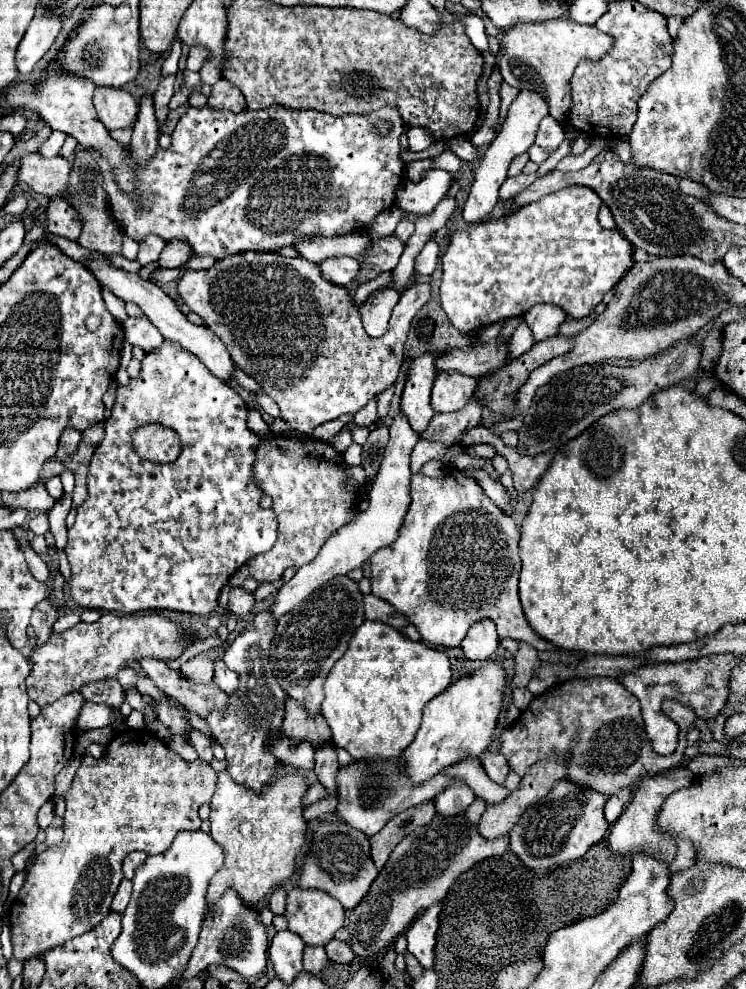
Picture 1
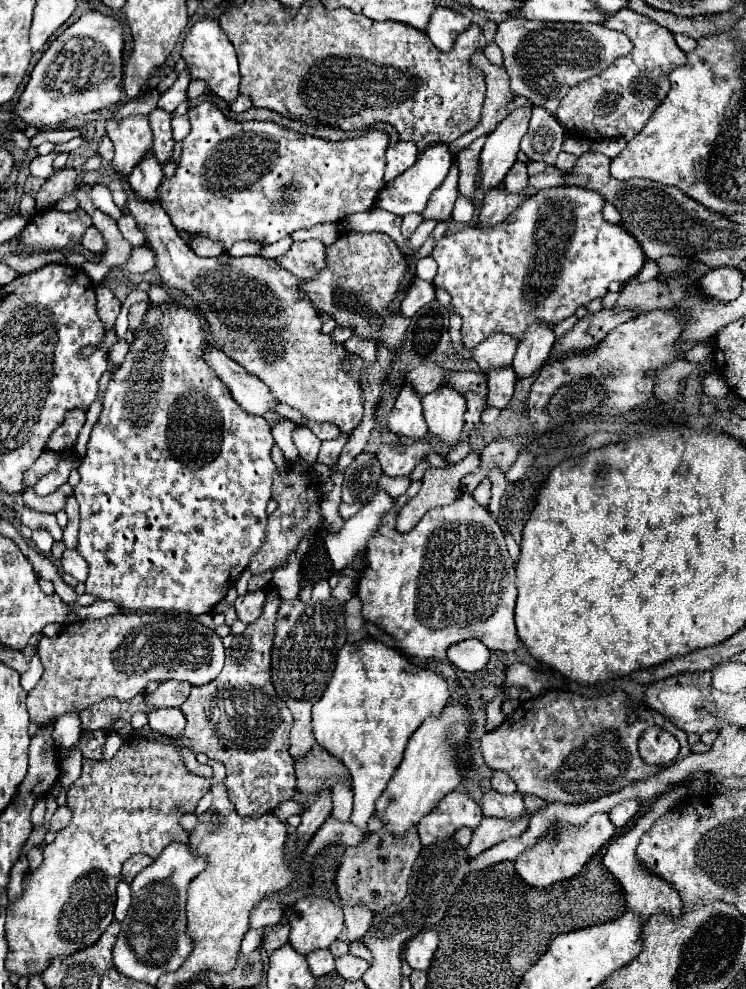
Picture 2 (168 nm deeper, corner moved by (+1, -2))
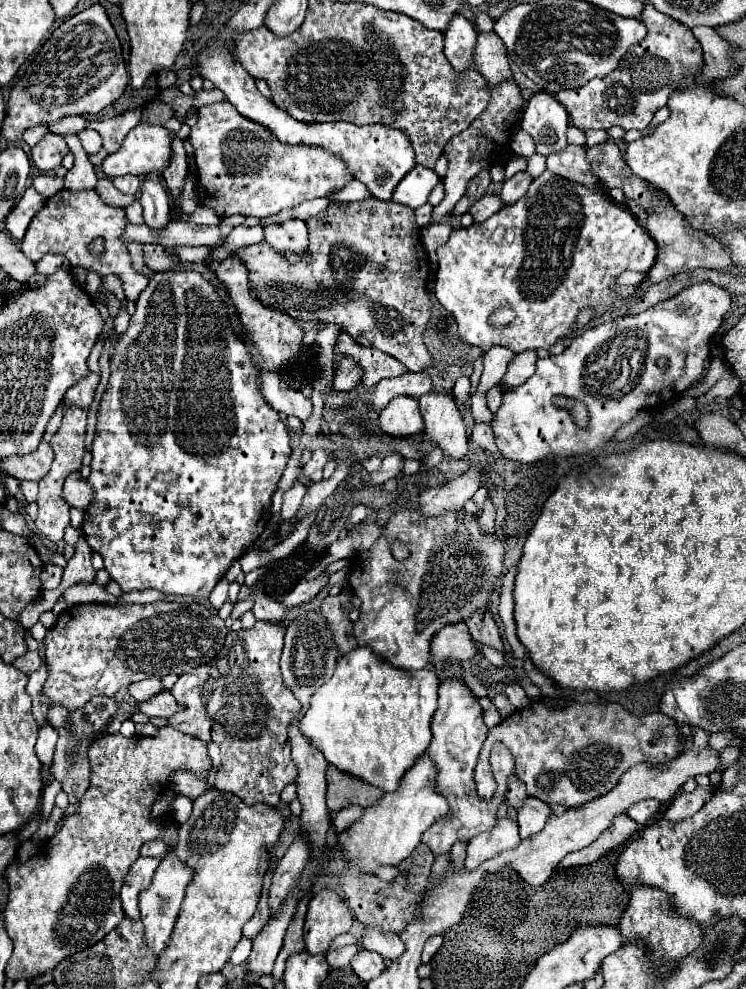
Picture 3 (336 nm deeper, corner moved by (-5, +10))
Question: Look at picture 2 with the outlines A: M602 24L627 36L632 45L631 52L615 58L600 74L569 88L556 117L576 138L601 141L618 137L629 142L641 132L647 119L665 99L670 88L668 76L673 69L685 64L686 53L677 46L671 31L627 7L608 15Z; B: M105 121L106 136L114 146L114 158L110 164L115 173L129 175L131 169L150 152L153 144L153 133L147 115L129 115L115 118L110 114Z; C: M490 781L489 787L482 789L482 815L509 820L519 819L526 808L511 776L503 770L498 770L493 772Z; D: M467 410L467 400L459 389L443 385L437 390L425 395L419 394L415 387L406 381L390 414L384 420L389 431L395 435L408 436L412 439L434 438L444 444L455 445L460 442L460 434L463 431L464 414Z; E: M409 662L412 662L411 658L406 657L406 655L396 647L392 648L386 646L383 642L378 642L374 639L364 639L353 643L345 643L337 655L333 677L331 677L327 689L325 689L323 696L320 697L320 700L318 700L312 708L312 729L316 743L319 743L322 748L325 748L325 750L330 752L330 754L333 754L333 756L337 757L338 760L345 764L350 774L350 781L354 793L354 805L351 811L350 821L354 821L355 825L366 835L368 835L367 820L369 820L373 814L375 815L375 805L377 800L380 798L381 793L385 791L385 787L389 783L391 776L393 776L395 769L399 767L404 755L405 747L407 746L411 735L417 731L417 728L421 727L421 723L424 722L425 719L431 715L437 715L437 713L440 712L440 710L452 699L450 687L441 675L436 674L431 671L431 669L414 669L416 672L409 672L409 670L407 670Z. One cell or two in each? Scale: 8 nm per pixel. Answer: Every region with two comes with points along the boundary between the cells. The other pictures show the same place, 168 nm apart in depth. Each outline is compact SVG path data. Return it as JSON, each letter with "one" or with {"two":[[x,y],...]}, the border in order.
{"A":"one","B":"one","C":{"two":[[489,786],[501,793],[516,791]]},"D":{"two":[[423,396],[421,398],[422,414],[429,436]]},"E":"one"}

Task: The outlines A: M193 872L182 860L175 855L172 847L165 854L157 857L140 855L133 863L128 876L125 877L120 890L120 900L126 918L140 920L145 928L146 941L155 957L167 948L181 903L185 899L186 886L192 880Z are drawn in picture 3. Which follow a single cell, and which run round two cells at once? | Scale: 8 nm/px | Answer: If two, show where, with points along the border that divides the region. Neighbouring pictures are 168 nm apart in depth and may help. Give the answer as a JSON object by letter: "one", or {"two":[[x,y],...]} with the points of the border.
{"A":{"two":[[172,849],[160,861],[152,875],[149,886],[138,896],[140,919]]}}

